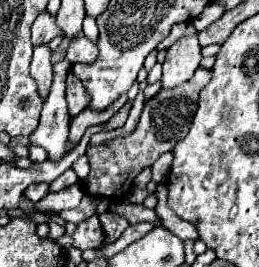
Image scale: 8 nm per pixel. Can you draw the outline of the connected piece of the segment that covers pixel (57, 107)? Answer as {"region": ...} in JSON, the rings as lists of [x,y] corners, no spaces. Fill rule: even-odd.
{"region":[[[61,60],[53,64],[53,82],[49,88],[49,96],[43,104],[41,120],[37,130],[29,136],[31,144],[41,146],[49,152],[49,160],[61,160],[65,154],[65,142],[69,136],[69,114],[65,102],[65,76],[71,68],[69,62]]]}

